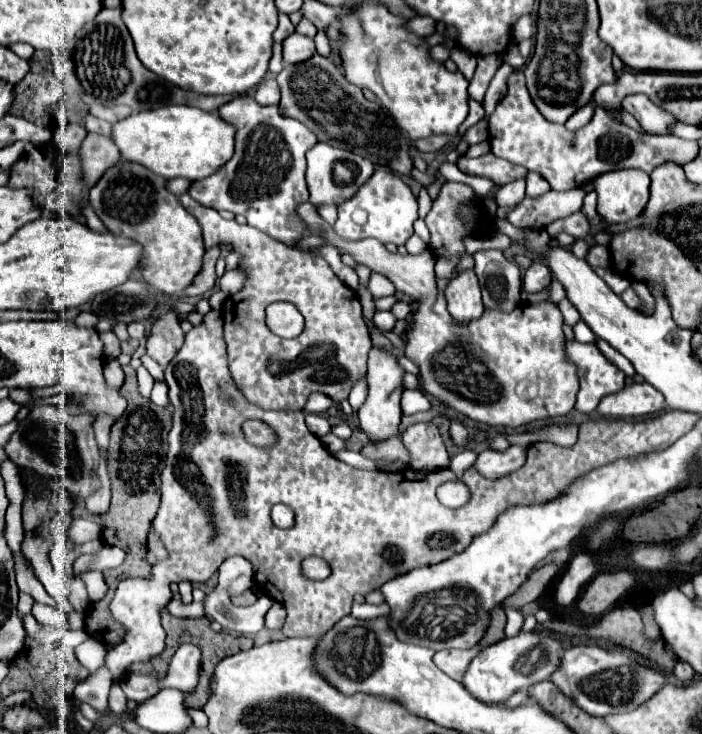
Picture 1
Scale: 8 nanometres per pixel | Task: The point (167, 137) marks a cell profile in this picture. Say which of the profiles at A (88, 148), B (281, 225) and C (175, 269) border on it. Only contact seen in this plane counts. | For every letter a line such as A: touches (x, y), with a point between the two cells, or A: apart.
A: touches (117, 147)
B: touches (233, 151)
C: touches (144, 166)

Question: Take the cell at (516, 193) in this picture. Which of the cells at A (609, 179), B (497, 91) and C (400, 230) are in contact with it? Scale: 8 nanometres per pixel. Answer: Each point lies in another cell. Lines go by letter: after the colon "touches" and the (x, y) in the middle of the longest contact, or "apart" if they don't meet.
A: apart
B: apart
C: apart

